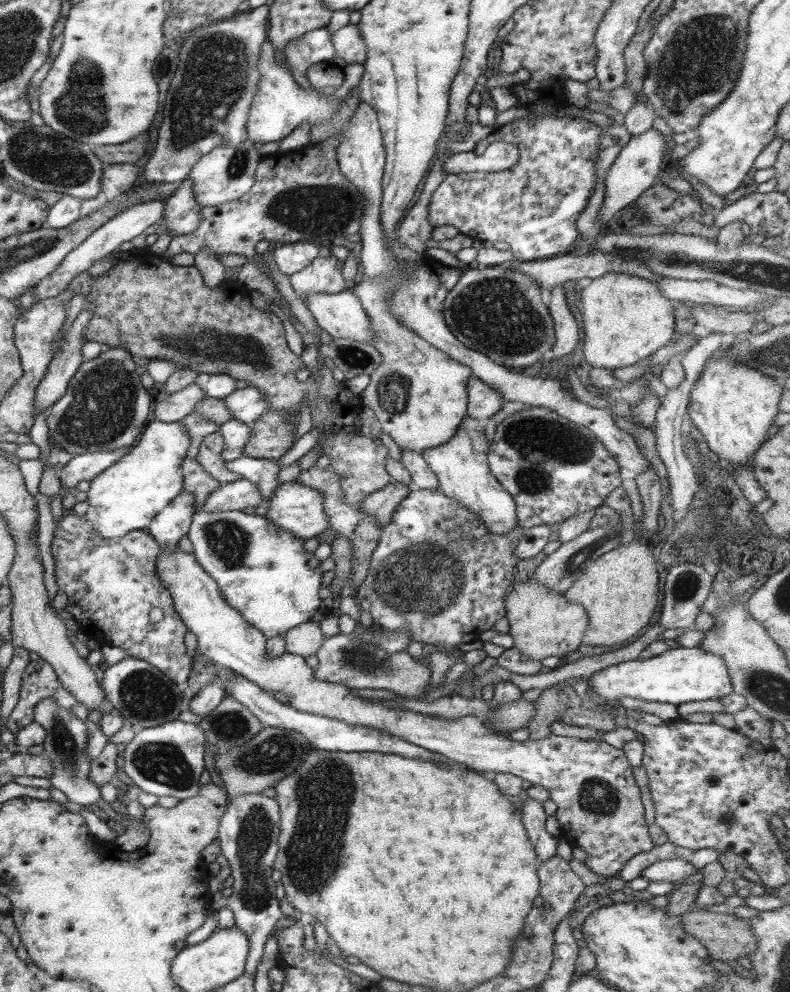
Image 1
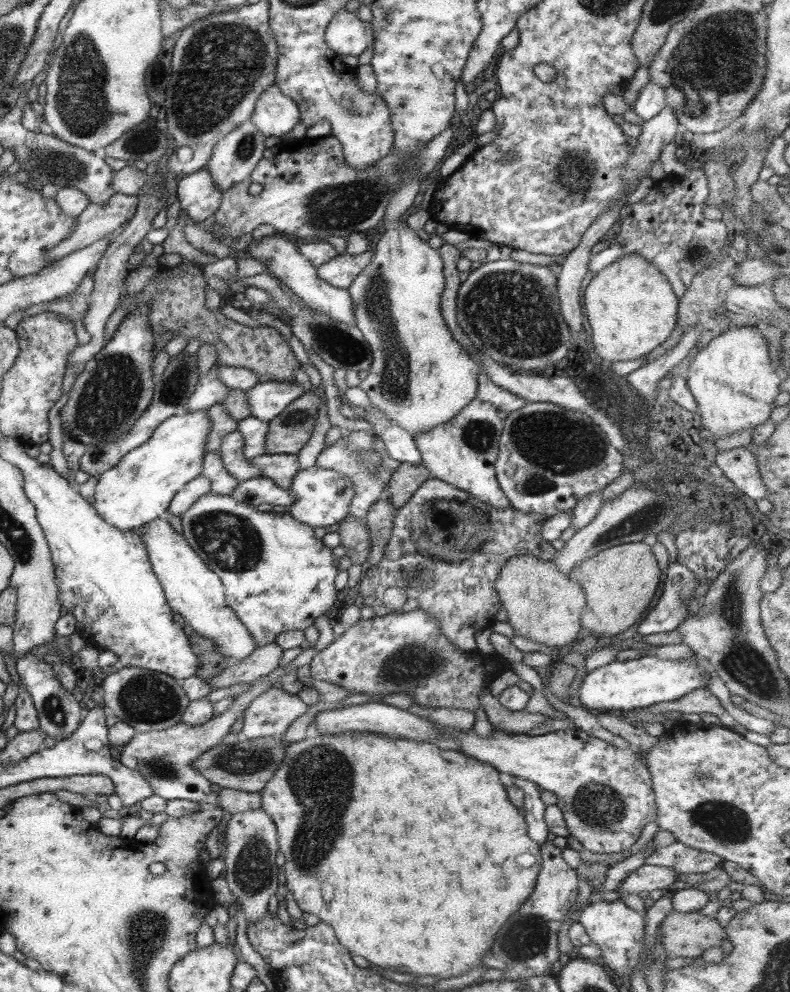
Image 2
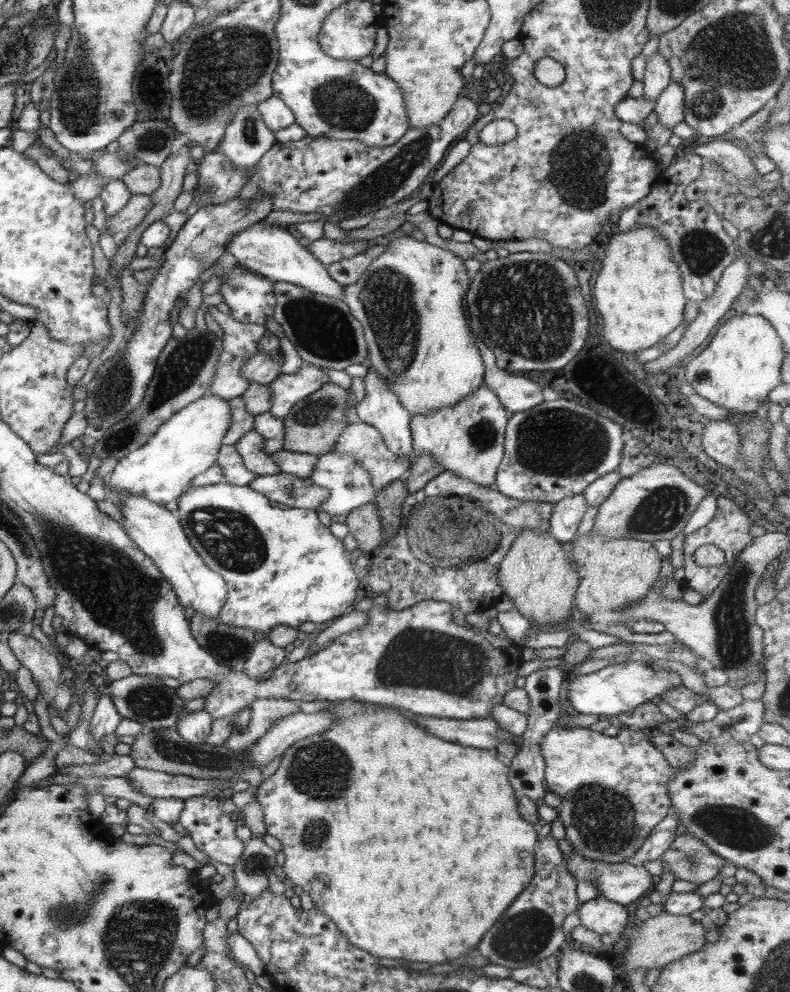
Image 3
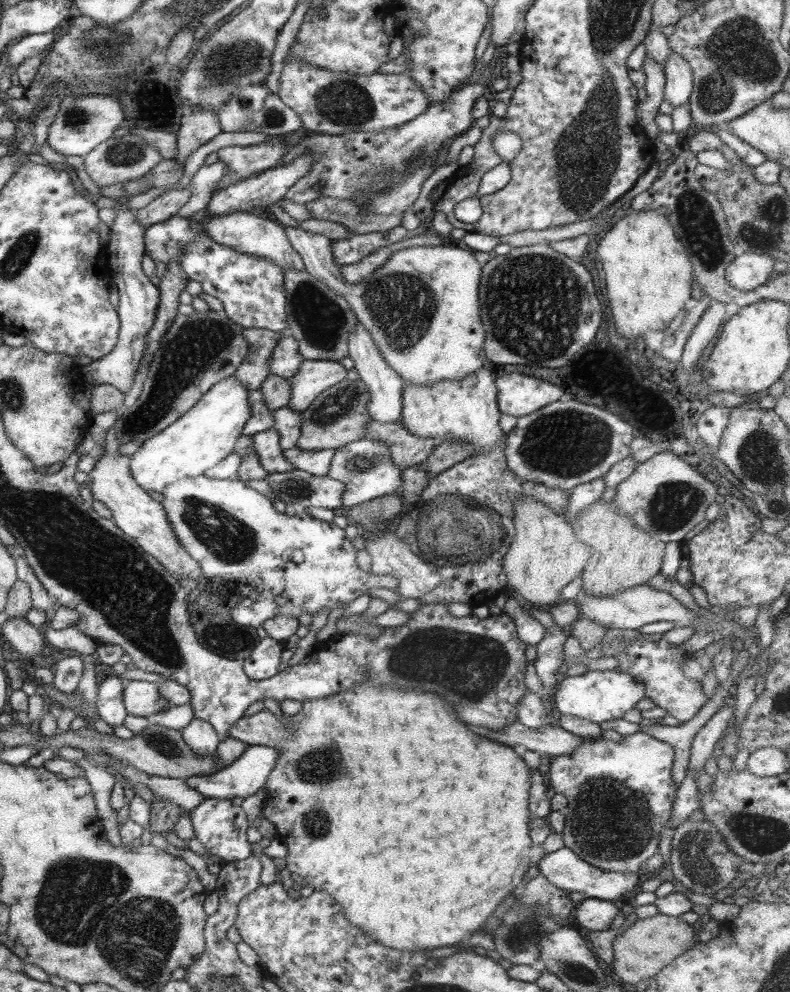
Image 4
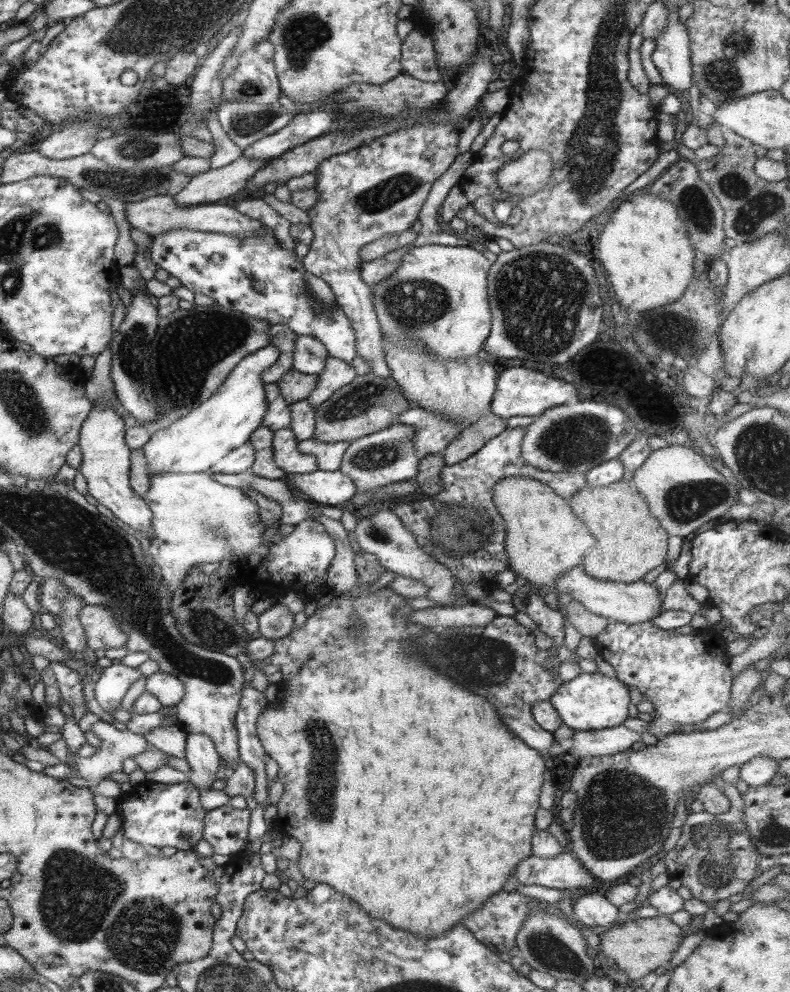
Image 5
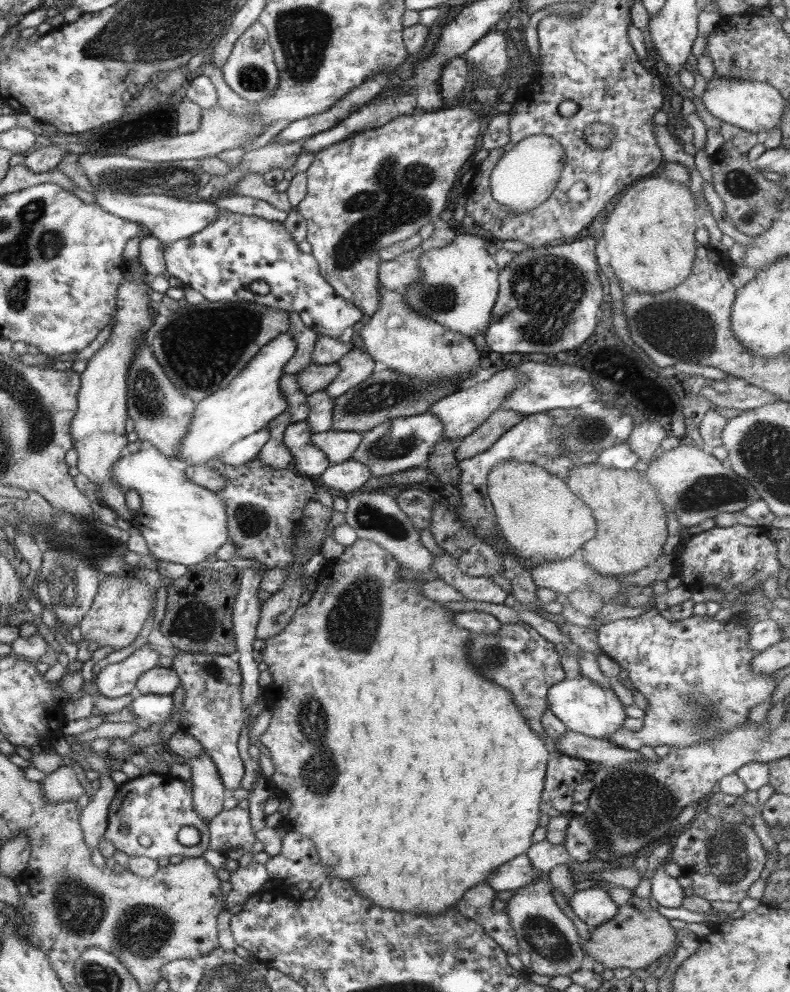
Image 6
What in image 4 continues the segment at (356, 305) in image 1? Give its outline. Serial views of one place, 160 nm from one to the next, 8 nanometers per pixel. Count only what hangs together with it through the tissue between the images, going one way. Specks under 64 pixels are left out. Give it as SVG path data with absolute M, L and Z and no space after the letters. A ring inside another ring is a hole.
M236 212L236 214L228 214L220 216L220 218L210 218L203 226L206 229L206 234L212 240L222 246L228 246L230 250L273 260L283 270L288 267L305 270L303 258L290 245L282 223L280 224L277 220L268 218L265 214Z

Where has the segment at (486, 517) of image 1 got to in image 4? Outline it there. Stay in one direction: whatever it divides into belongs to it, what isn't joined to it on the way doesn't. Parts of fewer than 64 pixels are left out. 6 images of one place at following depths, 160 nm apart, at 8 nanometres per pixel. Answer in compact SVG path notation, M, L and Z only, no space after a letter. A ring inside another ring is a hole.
M490 366L480 368L460 380L443 380L427 385L405 382L402 393L401 419L405 427L419 437L432 437L438 442L460 439L472 445L472 455L490 454L505 433L500 429L499 391Z

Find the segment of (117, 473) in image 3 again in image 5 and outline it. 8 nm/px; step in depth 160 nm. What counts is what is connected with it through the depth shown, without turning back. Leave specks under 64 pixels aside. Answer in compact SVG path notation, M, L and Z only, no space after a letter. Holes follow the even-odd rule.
M272 344L248 354L232 369L222 386L206 402L197 406L196 410L192 410L168 426L152 429L151 437L142 448L147 462L147 474L210 472L212 466L216 462L220 462L228 452L248 442L252 433L263 424L263 418L267 413L265 382L262 380L263 372L270 368L278 357L279 350Z

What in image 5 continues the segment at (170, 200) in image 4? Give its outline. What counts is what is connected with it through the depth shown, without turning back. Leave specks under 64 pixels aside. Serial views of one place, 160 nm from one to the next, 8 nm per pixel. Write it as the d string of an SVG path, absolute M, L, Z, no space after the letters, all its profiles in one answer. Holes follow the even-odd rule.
M240 156L232 165L224 168L201 172L190 178L190 183L172 197L182 206L216 204L244 189L256 172L266 167L270 160Z

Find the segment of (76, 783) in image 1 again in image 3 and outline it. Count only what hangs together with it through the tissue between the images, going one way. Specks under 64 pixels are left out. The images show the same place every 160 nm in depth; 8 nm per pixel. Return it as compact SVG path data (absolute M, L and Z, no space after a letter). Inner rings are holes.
M22 631L11 632L9 633L7 642L16 658L22 664L22 668L27 669L30 674L32 674L32 680L34 680L34 684L38 686L40 700L44 704L46 703L48 712L49 707L55 709L58 713L56 717L64 720L68 708L72 706L71 701L74 695L74 690L71 687L71 684L65 682L62 677L62 658L46 650L46 648L42 646L42 643L32 637L30 633L27 634Z

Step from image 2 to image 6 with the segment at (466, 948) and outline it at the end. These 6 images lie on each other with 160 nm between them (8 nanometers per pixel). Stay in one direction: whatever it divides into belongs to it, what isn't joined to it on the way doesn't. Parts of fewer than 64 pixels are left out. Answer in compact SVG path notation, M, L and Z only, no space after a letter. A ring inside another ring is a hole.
M357 539L352 545L345 547L344 552L335 559L330 559L321 568L318 576L314 578L316 589L307 604L299 606L294 613L292 620L281 630L278 634L273 634L271 637L264 639L264 648L260 650L263 662L268 665L268 672L272 675L274 681L271 685L264 686L263 697L265 701L265 708L272 712L270 718L270 726L265 734L262 734L260 740L269 754L275 766L275 772L270 776L270 790L272 795L276 796L279 800L290 800L290 809L288 815L282 816L280 822L282 828L286 831L296 831L303 834L305 837L310 837L313 840L313 845L317 850L317 855L320 860L327 866L329 872L327 876L343 878L350 881L359 893L362 893L364 898L368 898L374 904L382 908L396 909L403 913L412 913L415 915L433 915L447 911L450 907L456 906L460 897L473 886L480 883L486 883L490 874L494 873L496 869L500 868L506 862L511 861L513 858L525 854L533 843L533 832L539 827L539 818L541 817L540 803L544 787L545 772L547 769L547 762L550 760L551 754L547 744L541 740L528 726L528 722L524 720L524 716L520 714L520 710L516 710L516 703L512 700L512 694L508 690L504 690L502 686L496 685L496 682L482 678L482 674L468 662L466 658L466 648L471 642L471 635L473 632L470 629L458 626L453 621L453 611L448 609L443 603L430 600L426 595L421 593L419 580L406 580L398 575L400 569L399 564L393 559L392 554L379 544L366 539Z

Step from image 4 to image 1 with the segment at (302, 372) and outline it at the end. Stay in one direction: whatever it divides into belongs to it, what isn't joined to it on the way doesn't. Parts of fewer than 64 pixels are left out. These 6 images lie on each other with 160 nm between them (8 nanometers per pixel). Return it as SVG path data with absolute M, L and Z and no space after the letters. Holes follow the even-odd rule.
M252 385L233 390L232 394L223 399L226 406L232 411L233 418L249 425L256 422L269 410L269 402L265 399L265 396Z

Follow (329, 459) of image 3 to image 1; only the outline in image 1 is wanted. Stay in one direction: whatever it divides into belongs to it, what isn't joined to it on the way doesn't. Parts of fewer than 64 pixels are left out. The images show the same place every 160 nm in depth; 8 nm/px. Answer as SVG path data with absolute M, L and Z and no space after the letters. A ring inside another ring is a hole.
M286 481L280 484L267 505L270 507L268 513L264 515L267 521L279 526L279 529L294 534L295 537L304 540L314 538L329 527L329 520L323 505L323 494L298 481Z

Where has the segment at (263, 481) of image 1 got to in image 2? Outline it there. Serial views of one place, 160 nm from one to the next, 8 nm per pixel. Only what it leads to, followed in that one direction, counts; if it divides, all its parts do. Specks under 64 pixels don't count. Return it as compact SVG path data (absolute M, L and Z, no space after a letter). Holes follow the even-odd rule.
M267 454L248 460L255 464L262 476L271 478L274 483L283 489L292 486L293 478L298 474L298 458L294 454Z

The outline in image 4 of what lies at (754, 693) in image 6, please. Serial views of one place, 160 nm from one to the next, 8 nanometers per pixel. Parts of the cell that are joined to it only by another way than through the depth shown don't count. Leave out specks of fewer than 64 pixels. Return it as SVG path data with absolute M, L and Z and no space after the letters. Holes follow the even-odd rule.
M649 634L641 637L628 638L625 642L626 650L620 651L615 658L618 668L614 671L624 672L632 676L636 682L644 685L645 697L652 700L656 706L666 710L670 717L681 723L686 723L696 717L698 711L707 704L706 694L702 690L702 682L695 682L687 678L682 671L682 661L686 661L691 654L682 656L674 643L665 639L650 640ZM514 721L512 725L492 731L480 726L471 726L476 734L507 744L509 747L523 750L533 750L547 760L572 752L586 738L572 734L558 726L543 726L541 729L532 729Z

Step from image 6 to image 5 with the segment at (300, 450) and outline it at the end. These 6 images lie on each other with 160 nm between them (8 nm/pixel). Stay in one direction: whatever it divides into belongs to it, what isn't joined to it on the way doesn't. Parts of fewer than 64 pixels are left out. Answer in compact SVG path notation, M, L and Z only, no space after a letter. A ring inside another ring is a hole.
M292 429L275 430L272 441L272 458L287 474L310 474L319 469L314 456L298 450L299 440Z

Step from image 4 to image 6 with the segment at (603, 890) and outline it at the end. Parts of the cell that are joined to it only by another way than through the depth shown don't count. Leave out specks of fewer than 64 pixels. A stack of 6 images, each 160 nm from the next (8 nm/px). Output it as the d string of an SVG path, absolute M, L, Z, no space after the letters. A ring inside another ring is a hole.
M521 854L506 862L490 874L487 884L496 892L501 890L518 890L524 885L537 881L539 872L532 866L530 859Z

